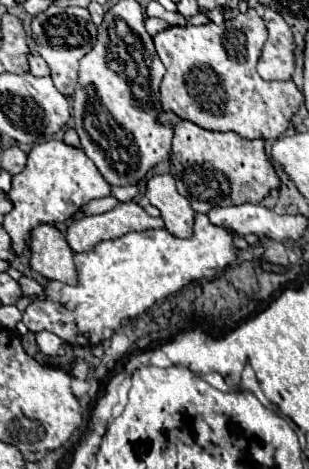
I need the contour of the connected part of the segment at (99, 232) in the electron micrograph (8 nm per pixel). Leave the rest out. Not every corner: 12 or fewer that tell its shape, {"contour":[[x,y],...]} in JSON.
{"contour":[[138,203],[74,219],[64,237],[76,253],[130,231],[160,229]]}

